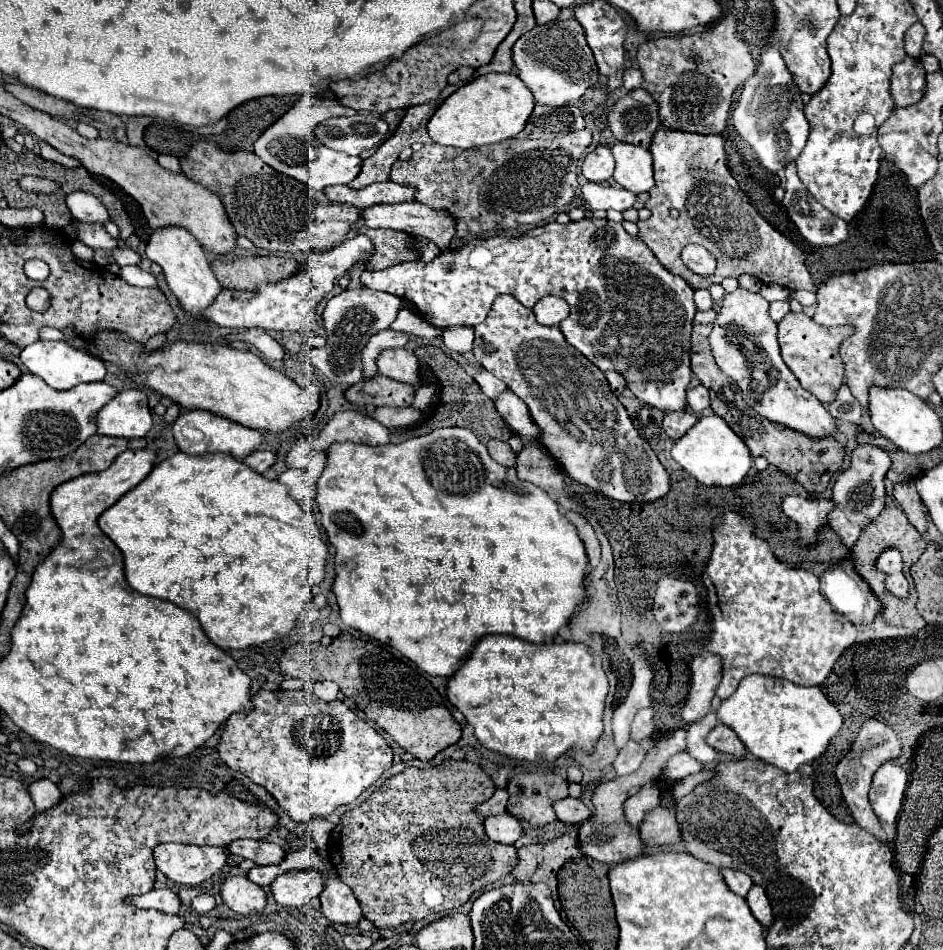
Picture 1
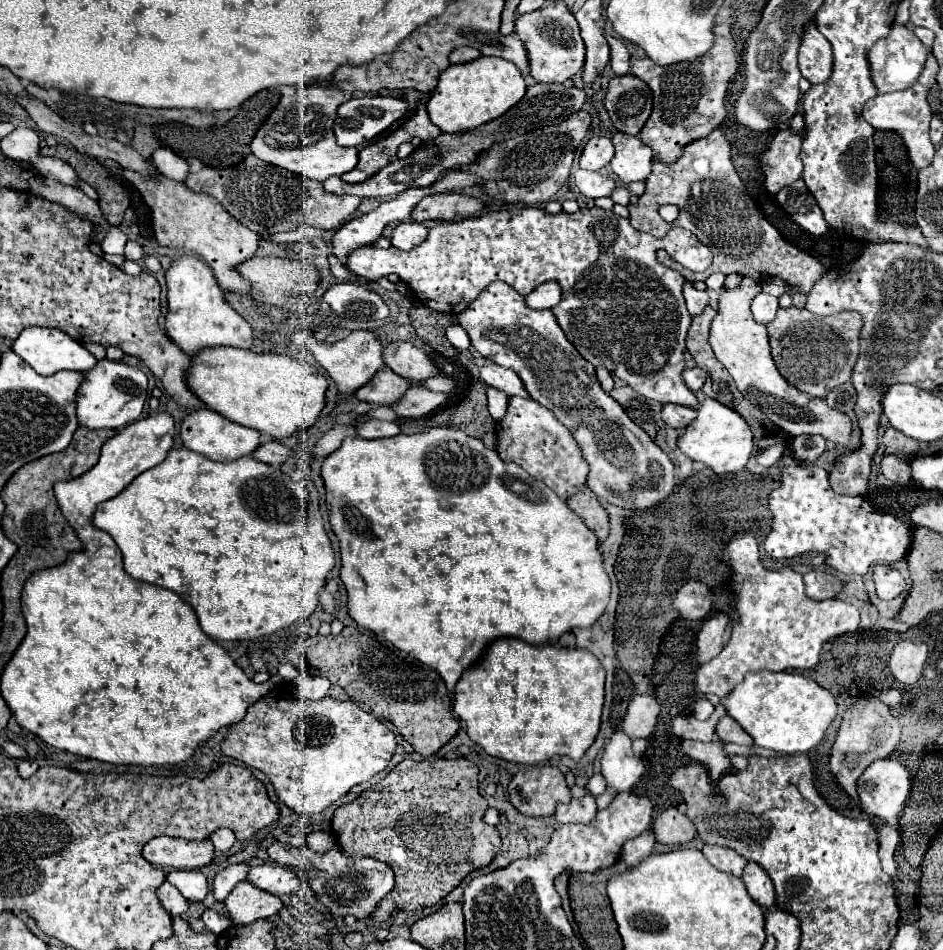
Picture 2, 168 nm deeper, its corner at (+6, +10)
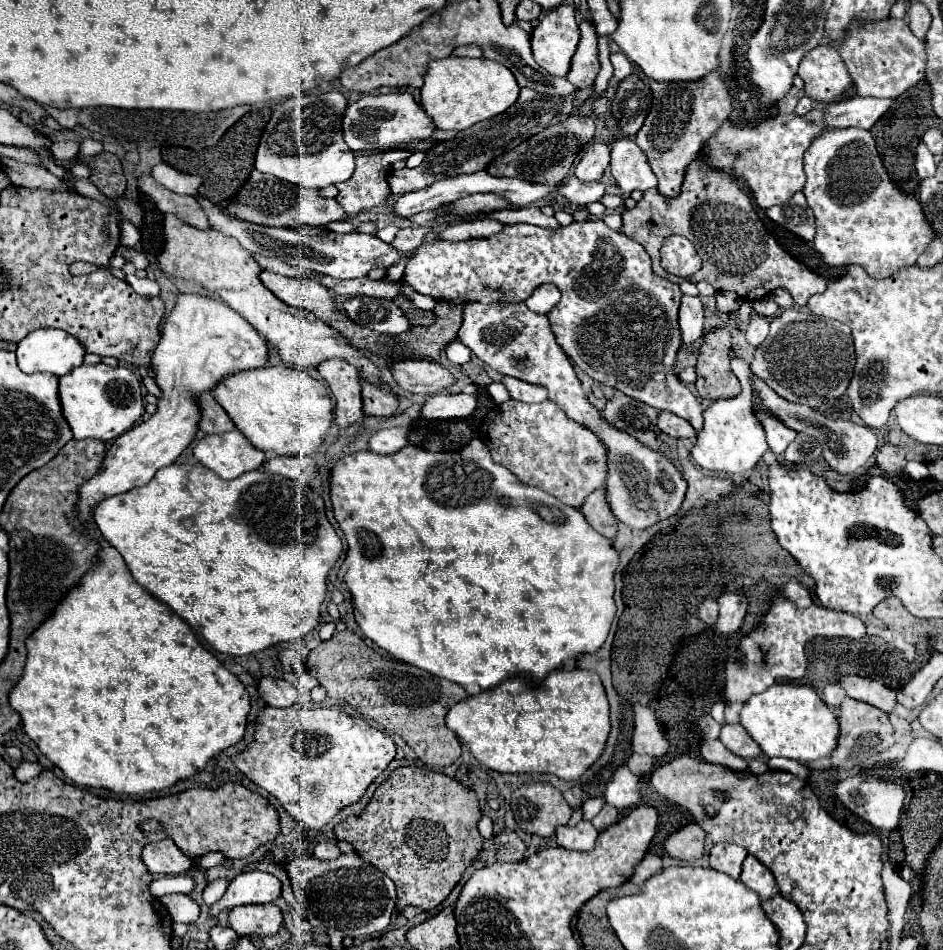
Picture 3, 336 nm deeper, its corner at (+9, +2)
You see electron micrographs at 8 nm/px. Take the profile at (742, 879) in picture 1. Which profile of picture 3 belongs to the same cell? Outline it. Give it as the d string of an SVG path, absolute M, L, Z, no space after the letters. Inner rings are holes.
M715 844L709 854L709 866L713 870L729 874L731 878L739 878L741 864L745 858L747 858L745 848L741 848L737 844Z

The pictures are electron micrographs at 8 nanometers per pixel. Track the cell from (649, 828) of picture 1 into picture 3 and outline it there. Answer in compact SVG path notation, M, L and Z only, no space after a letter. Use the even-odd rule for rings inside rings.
M687 824L665 840L665 852L677 860L697 860L703 854L705 832L697 824Z

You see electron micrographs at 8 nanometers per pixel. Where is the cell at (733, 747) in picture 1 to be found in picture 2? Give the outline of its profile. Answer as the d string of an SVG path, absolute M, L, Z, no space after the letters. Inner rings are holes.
M724 716L718 726L716 726L716 734L722 742L734 742L734 744L746 744L752 746L752 736L744 732L744 728L730 716Z

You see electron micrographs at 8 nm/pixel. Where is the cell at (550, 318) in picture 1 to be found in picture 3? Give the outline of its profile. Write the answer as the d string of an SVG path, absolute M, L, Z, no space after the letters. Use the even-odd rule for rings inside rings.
M545 284L545 286L541 286L539 290L535 290L535 292L531 294L531 298L525 300L525 304L527 304L527 308L529 308L531 312L547 314L547 312L551 312L551 310L557 306L559 298L561 298L561 292L557 290L557 286Z

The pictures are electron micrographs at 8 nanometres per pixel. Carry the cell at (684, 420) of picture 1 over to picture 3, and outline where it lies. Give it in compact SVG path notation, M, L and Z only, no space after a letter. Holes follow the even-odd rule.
M669 412L659 414L657 426L659 426L661 432L665 432L665 434L669 434L673 438L695 438L695 434L697 434L695 428L687 420L683 420L683 418L675 416L675 414L669 414Z

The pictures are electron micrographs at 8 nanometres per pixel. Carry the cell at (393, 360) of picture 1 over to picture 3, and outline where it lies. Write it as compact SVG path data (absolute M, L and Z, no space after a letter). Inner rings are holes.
M401 360L391 372L403 390L417 394L435 394L455 384L455 378L447 368L429 360Z

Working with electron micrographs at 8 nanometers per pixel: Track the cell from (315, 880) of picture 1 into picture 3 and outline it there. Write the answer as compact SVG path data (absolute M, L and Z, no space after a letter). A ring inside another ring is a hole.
M243 872L237 874L225 896L217 902L223 908L235 908L239 904L269 904L281 896L281 882L267 872Z

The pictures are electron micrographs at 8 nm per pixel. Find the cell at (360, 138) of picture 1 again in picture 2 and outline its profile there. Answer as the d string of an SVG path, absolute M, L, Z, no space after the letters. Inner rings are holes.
M364 96L352 98L338 108L338 116L334 122L334 134L340 146L360 146L384 130L388 130L396 120L400 120L408 112L408 102L404 98L394 96Z

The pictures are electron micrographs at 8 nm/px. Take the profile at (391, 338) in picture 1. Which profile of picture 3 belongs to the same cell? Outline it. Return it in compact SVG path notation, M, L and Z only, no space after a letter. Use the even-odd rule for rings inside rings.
M323 360L319 364L319 374L327 380L337 406L335 422L339 428L347 428L365 418L361 410L361 378L359 368L347 364L345 360Z

